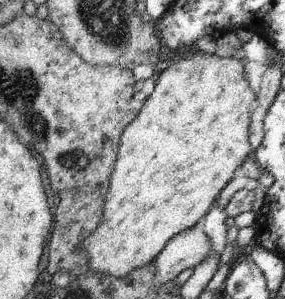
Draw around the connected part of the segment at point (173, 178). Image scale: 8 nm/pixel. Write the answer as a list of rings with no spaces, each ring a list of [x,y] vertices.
[[[213,53],[209,58],[203,56],[199,60],[193,60],[193,57],[183,57],[179,62],[171,63],[168,68],[161,72],[156,80],[153,93],[146,98],[142,109],[138,112],[136,118],[129,123],[121,138],[121,164],[117,164],[117,176],[113,176],[113,192],[109,192],[109,208],[104,208],[101,232],[97,232],[97,236],[91,236],[79,246],[82,252],[85,252],[88,256],[88,265],[92,272],[116,277],[125,276],[135,267],[145,266],[155,260],[165,246],[180,232],[201,225],[219,193],[227,186],[227,182],[233,178],[233,172],[237,170],[237,166],[241,166],[245,162],[247,154],[251,152],[251,148],[249,148],[250,140],[247,140],[247,138],[251,136],[249,118],[252,118],[251,102],[253,100],[255,100],[255,92],[249,88],[249,80],[245,78],[245,72],[243,72],[243,62],[237,57],[221,57],[217,53]]]

